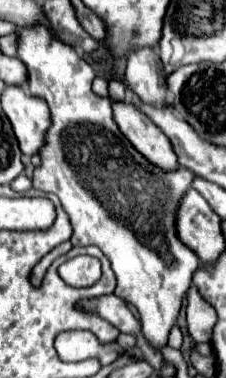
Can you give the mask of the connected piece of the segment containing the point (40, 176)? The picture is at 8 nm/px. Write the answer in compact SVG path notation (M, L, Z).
M19 28L17 34L17 56L29 70L29 92L43 98L51 110L51 130L47 132L47 146L43 146L41 152L41 166L33 174L33 188L59 196L73 226L73 246L95 244L111 260L117 276L115 294L139 310L145 340L151 348L161 352L163 330L171 330L175 326L181 300L191 286L193 272L199 268L197 254L187 250L187 246L175 238L175 206L179 206L179 198L189 190L193 174L185 168L179 168L175 174L163 174L145 162L145 158L119 132L111 114L111 100L97 96L91 90L97 74L91 64L75 52L75 48L51 38L43 28Z

